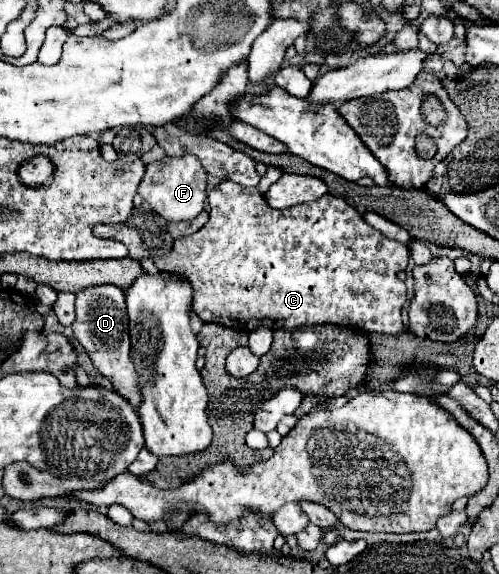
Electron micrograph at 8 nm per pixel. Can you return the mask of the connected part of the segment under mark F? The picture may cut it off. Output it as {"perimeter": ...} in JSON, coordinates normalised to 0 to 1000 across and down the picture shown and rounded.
{"perimeter":[[[391,270],[367,274],[331,274],[295,291],[283,319],[279,340],[299,354],[299,361],[323,375],[331,385],[383,385],[411,361],[411,329],[415,329],[415,301],[403,291]]]}

